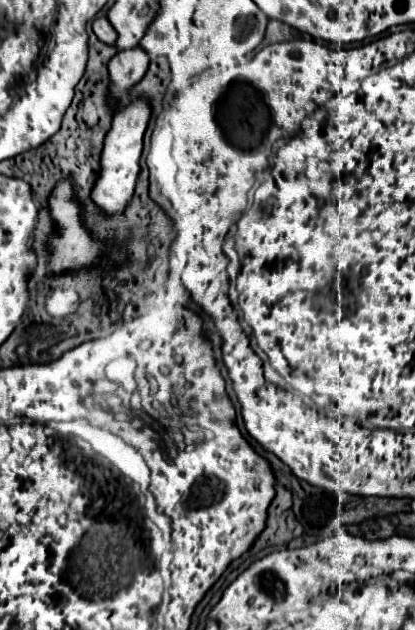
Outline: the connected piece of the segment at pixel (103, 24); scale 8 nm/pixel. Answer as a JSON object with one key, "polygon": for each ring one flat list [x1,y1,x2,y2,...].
{"polygon":[[105,16,95,18,95,22,93,22,93,32,95,32,95,36,97,36,101,42,105,42,105,44,113,44,113,42,117,40,117,32,115,32,115,28,111,26,111,22,109,22]]}

